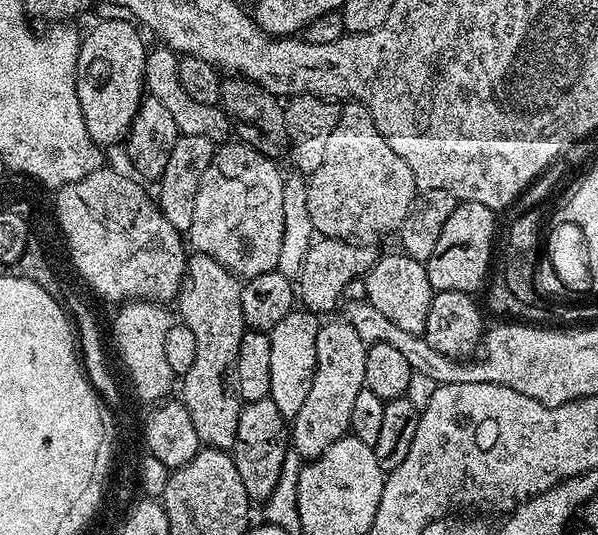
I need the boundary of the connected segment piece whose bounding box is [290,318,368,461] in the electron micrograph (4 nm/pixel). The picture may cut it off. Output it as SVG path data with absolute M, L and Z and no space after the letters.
M332 318L329 322L321 323L318 330L318 358L316 359L316 369L314 370L314 382L310 386L310 394L306 397L306 403L302 405L302 410L291 417L290 420L290 444L298 455L304 456L305 461L314 460L321 456L323 452L334 442L338 442L350 432L350 410L358 398L358 390L365 388L364 375L366 374L366 354L367 347L358 338L354 331L354 326L347 324L342 318Z

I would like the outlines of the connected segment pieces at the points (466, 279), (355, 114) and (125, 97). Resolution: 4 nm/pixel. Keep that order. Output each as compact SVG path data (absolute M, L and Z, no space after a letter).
M466 200L457 203L456 209L450 214L450 218L446 218L446 226L442 226L441 233L438 235L438 242L434 245L434 252L426 263L430 286L433 290L436 292L462 291L476 294L480 287L480 291L485 287L490 276L490 270L488 274L488 263L494 260L494 242L492 246L492 239L495 241L498 236L496 216L497 213L493 209L482 206L482 202Z
M355 102L343 105L338 126L334 126L326 142L322 166L311 172L307 181L306 206L315 231L329 240L349 242L364 242L372 238L368 236L395 233L418 191L410 166L386 146L386 138L378 134L374 118Z
M131 19L100 20L89 30L80 42L80 53L76 63L76 93L78 106L82 106L82 118L93 144L116 144L127 137L134 114L141 100L146 95L144 87L144 71L148 52L144 48L144 40L140 37L141 29Z

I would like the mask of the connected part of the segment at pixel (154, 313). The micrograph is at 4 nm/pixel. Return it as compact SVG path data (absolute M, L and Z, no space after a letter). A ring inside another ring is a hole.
M132 299L121 303L112 320L112 340L120 355L120 364L132 383L132 392L140 400L160 402L169 395L174 383L170 365L166 362L166 330L174 323L163 303L150 299Z

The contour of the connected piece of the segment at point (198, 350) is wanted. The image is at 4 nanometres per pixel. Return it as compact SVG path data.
M192 254L180 284L179 319L194 333L194 366L182 377L184 384L178 393L186 406L190 422L198 432L201 445L209 448L231 449L236 441L238 418L242 401L234 387L234 369L240 343L246 331L242 318L241 281L222 267L214 257Z

